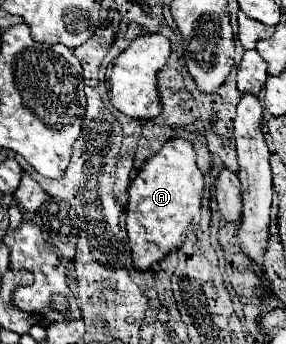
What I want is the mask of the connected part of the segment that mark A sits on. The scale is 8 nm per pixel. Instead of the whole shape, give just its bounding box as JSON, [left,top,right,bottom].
[127,139,203,271]

